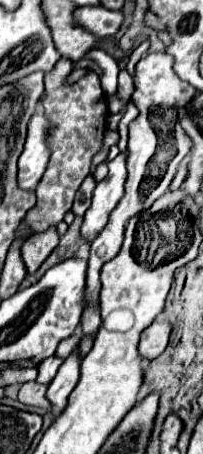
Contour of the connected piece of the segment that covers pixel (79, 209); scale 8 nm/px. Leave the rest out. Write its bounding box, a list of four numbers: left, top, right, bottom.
[71,175,95,217]

